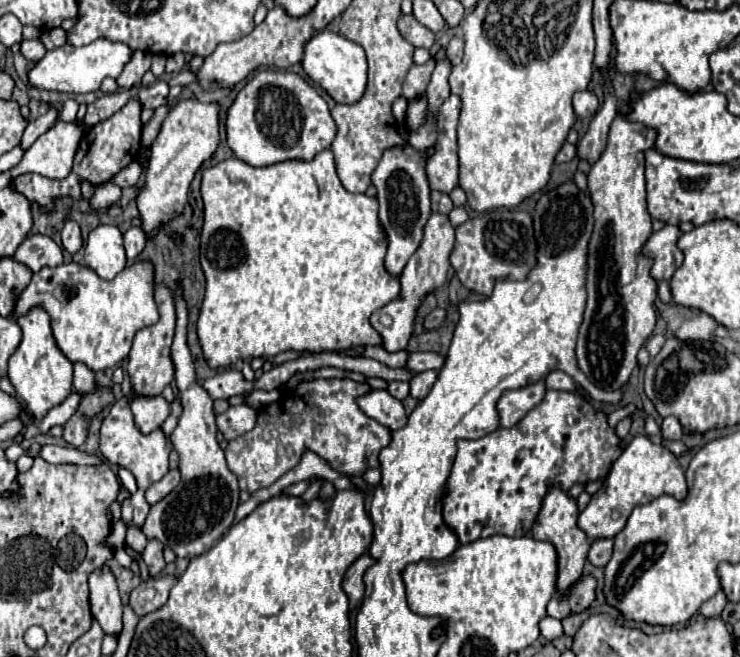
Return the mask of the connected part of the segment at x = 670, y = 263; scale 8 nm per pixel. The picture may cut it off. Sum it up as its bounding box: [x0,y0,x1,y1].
[643,225,683,281]

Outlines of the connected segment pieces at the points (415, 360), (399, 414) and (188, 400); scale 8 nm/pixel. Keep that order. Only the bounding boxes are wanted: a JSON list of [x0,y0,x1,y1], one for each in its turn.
[[407,351,445,373],[357,391,407,431],[143,291,239,557]]

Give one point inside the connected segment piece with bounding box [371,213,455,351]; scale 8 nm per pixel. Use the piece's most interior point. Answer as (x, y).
(426, 271)

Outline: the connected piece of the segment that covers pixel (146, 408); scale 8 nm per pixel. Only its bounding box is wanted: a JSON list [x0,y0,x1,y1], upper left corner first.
[131,393,169,433]

